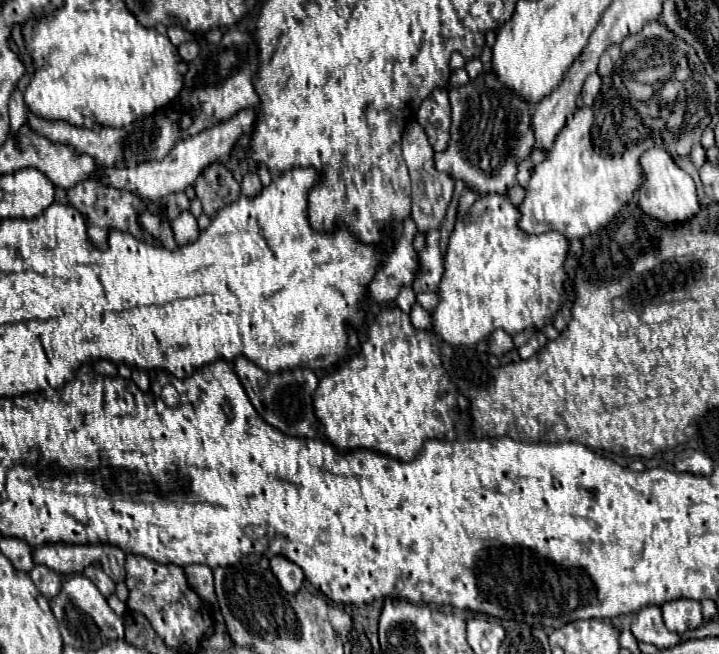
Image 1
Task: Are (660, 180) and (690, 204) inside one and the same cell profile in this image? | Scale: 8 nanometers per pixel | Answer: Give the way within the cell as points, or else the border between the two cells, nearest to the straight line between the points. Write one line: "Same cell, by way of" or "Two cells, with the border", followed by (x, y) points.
Same cell, by way of (668, 200)

